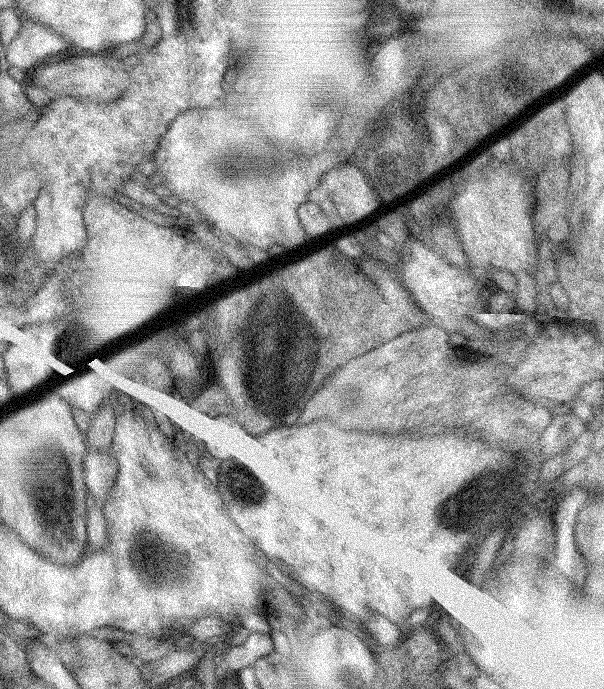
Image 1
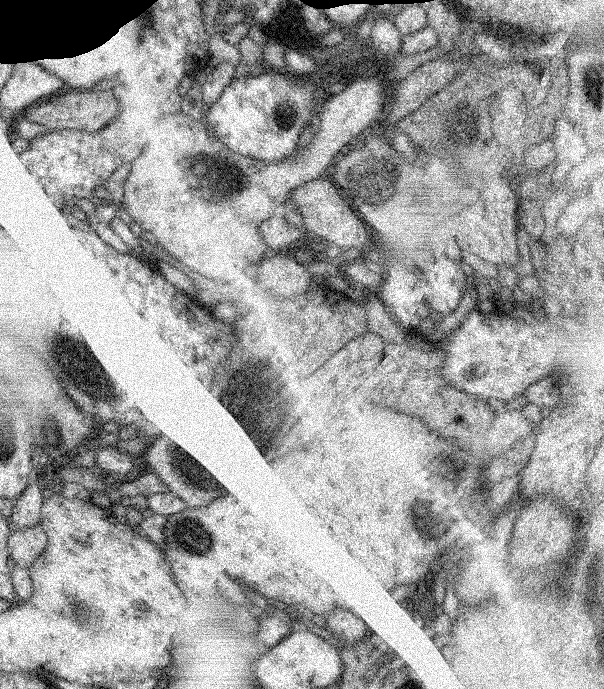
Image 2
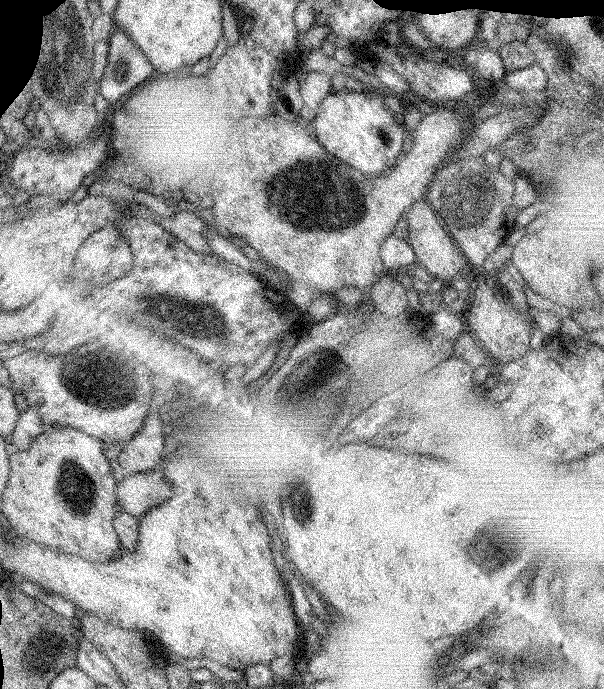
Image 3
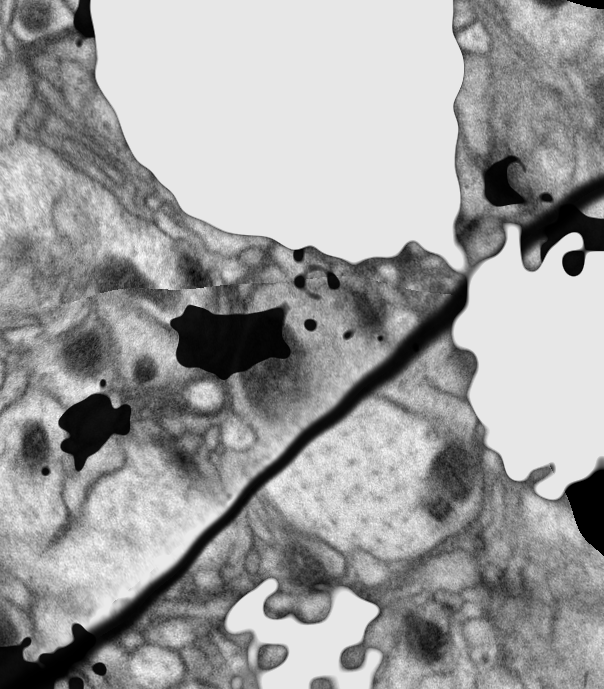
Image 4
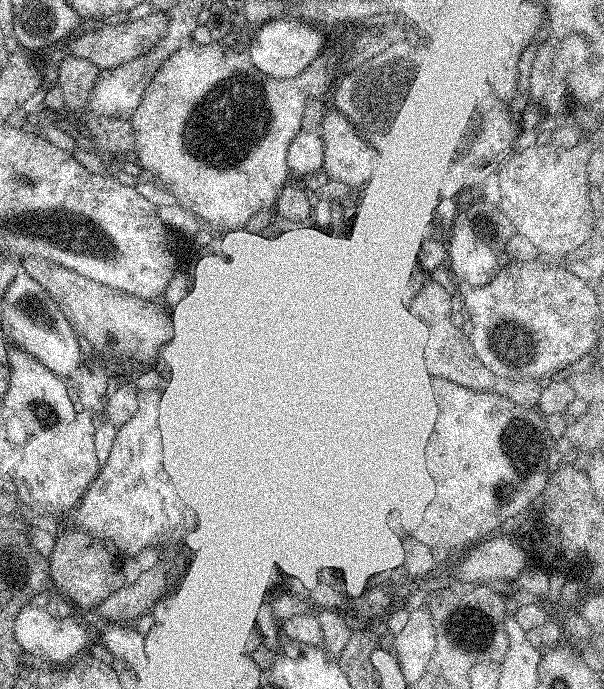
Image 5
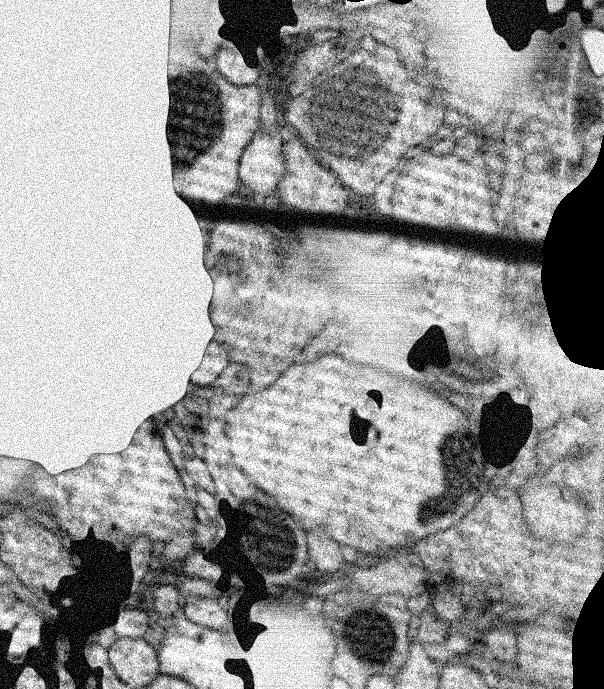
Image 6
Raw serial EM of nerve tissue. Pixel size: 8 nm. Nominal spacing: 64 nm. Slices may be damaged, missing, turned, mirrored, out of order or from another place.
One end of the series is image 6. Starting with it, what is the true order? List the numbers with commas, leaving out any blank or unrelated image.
6, 5, 4, 3, 2, 1

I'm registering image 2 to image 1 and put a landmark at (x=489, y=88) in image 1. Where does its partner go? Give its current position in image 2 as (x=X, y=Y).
(x=446, y=117)

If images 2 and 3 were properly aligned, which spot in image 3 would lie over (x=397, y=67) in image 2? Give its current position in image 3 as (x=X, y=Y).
(x=501, y=96)

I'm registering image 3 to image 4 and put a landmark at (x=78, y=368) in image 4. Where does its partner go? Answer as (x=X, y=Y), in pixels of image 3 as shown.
(x=95, y=395)

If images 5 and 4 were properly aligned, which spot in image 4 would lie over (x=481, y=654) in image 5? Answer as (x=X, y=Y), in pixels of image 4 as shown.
(x=426, y=665)

